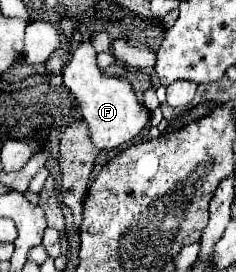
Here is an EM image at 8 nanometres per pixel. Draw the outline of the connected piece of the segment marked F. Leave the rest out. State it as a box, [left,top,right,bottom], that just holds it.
[62,43,148,149]

